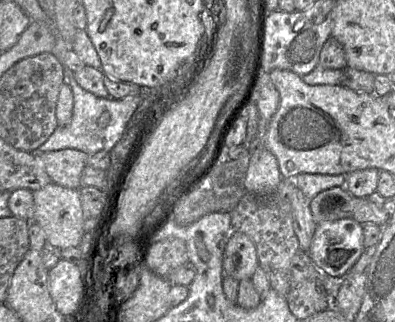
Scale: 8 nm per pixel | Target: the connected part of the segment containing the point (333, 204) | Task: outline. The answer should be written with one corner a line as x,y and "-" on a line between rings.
338,186
319,192
309,206
316,223
352,217
354,196

